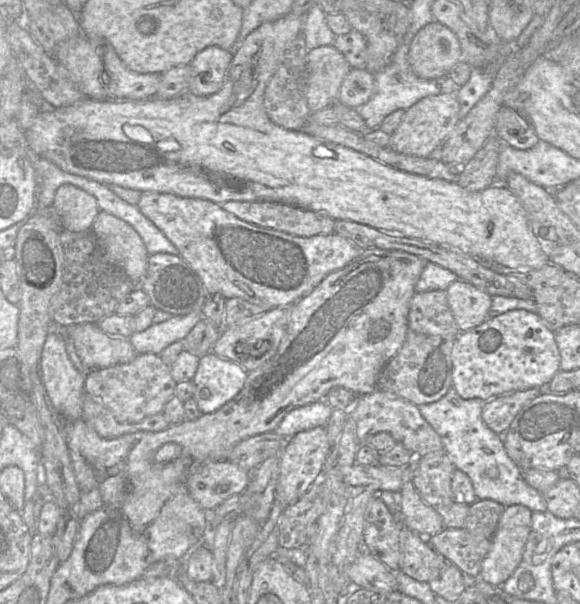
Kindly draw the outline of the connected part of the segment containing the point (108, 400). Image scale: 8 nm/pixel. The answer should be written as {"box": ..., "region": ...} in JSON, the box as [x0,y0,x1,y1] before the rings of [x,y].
{"box":[84,353,176,423],"region":[[[139,353],[129,363],[88,371],[84,379],[87,395],[100,401],[123,423],[136,423],[147,416],[163,413],[165,404],[175,396],[176,382],[159,354]]]}

